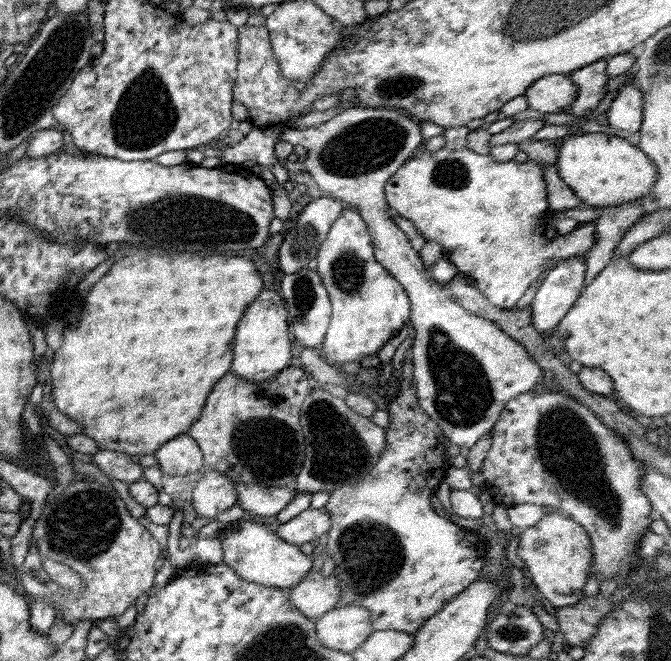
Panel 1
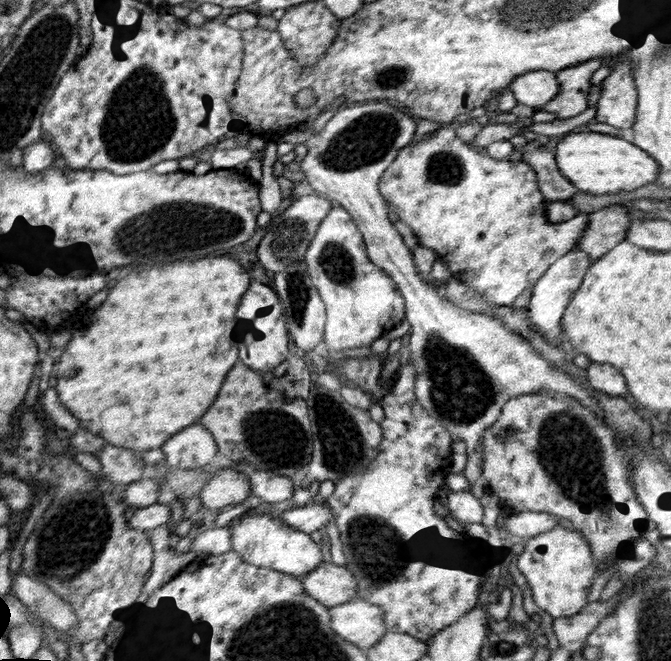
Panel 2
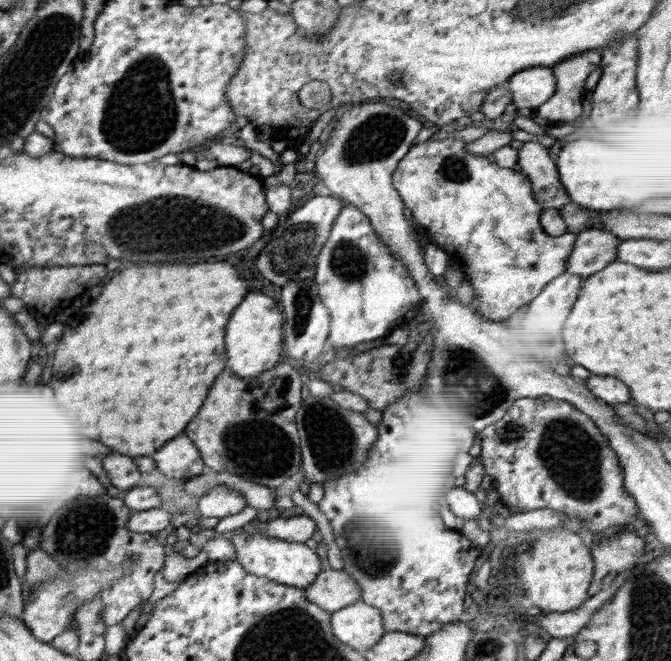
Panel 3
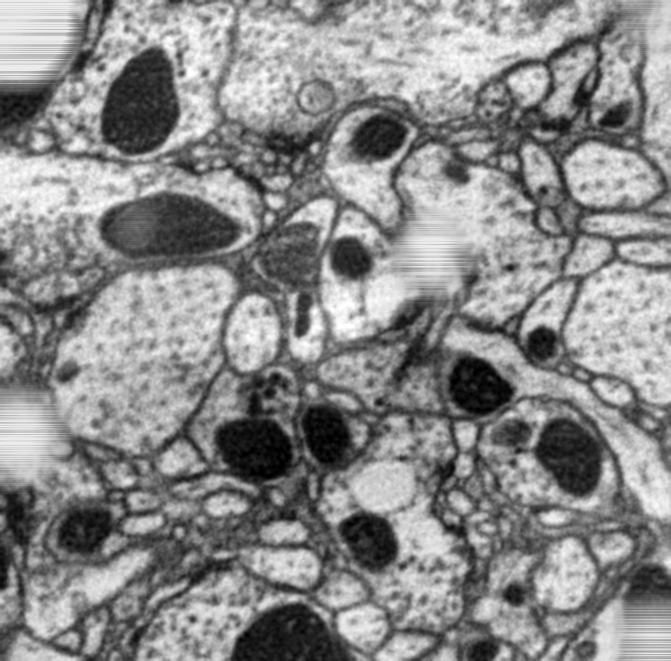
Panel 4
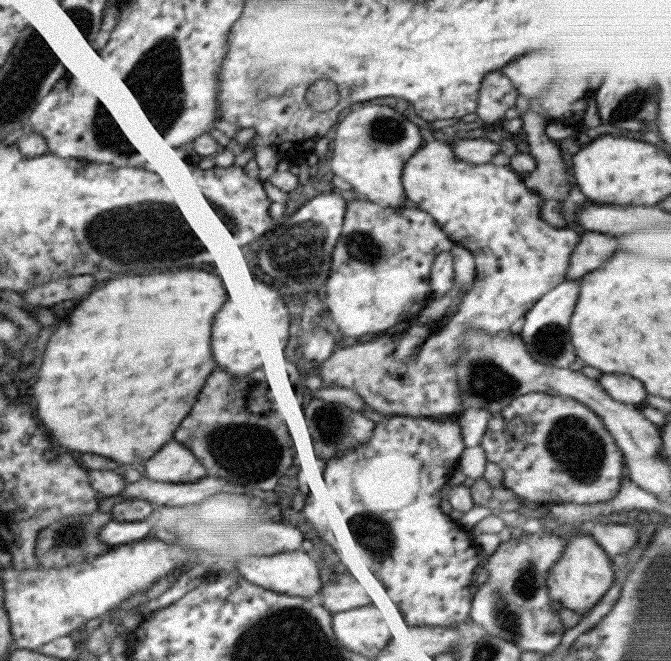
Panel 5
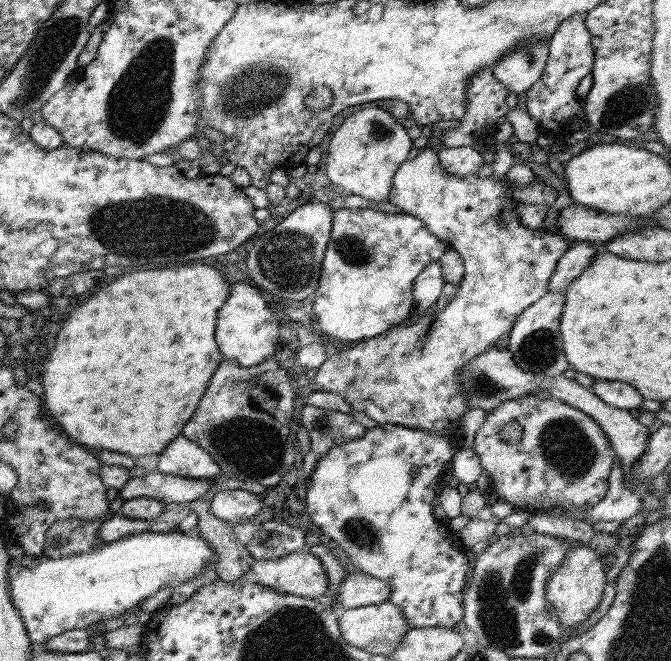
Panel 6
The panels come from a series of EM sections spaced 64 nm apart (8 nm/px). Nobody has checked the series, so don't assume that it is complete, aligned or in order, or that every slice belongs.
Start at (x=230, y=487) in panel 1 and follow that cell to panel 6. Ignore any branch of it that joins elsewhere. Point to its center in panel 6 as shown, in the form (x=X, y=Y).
(x=232, y=505)

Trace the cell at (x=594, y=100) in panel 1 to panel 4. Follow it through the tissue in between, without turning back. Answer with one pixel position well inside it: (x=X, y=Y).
(x=568, y=70)

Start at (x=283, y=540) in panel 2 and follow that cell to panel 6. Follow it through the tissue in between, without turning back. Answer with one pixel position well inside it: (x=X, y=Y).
(x=300, y=573)

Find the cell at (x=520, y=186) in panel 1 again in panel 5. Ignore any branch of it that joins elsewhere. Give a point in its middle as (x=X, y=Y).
(x=485, y=208)

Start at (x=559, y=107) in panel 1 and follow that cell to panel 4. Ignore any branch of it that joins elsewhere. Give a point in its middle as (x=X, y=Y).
(x=530, y=84)

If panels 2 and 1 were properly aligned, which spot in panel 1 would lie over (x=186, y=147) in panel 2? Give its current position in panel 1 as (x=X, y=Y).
(x=189, y=140)

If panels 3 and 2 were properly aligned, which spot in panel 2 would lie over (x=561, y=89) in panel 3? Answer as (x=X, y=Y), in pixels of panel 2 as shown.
(x=561, y=90)

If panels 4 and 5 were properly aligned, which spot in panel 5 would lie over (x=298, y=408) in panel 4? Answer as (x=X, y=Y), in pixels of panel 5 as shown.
(x=304, y=404)

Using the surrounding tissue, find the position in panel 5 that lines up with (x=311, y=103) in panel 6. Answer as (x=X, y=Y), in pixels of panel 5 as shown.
(x=316, y=100)

